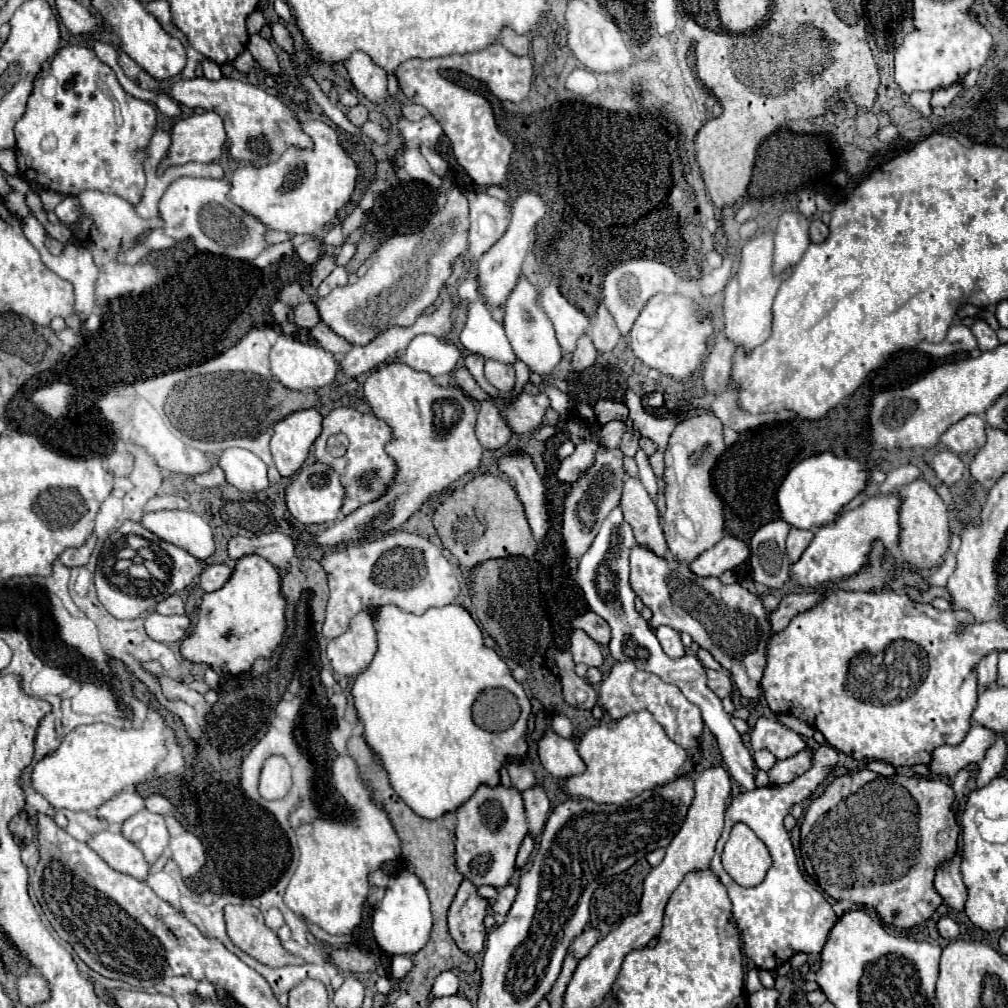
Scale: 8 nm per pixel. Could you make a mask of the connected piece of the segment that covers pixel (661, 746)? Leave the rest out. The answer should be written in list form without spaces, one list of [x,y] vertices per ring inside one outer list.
[[[649,711],[631,713],[609,723],[601,721],[579,739],[577,753],[585,763],[585,771],[561,779],[559,787],[569,797],[591,799],[595,803],[625,803],[645,789],[669,783],[679,775],[679,767],[687,759],[687,751],[665,735]]]

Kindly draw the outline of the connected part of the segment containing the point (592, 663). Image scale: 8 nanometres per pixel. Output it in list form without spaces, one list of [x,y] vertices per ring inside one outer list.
[[[581,629],[571,633],[571,655],[575,663],[585,663],[589,667],[601,667],[603,655],[599,645]]]

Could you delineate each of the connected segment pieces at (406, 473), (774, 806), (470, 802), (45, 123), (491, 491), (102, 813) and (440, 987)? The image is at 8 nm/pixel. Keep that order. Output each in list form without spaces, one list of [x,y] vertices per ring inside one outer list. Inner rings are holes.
[[[389,361],[379,365],[365,381],[365,397],[373,407],[373,413],[383,419],[391,429],[395,441],[385,447],[385,451],[395,459],[399,471],[395,483],[375,503],[367,503],[353,511],[339,523],[309,535],[303,533],[303,539],[317,545],[337,545],[341,541],[359,541],[363,537],[375,537],[385,531],[401,527],[411,513],[415,513],[429,495],[447,489],[451,483],[461,479],[465,473],[471,473],[479,467],[483,447],[475,437],[475,419],[477,411],[473,401],[459,387],[439,387],[431,381],[429,373],[415,371],[399,361]],[[441,399],[451,399],[461,407],[461,419],[447,429],[439,429],[435,423],[433,405]]]
[[[823,745],[813,753],[813,767],[807,773],[803,773],[789,785],[781,785],[781,787],[769,785],[763,789],[757,787],[753,791],[739,793],[733,797],[731,805],[725,811],[725,829],[717,841],[717,851],[711,861],[711,871],[727,887],[729,899],[733,903],[733,919],[741,931],[745,955],[753,959],[759,969],[775,969],[785,961],[789,961],[797,951],[819,955],[837,921],[837,915],[833,913],[831,905],[821,895],[821,891],[817,891],[801,875],[793,843],[788,831],[783,827],[783,819],[791,811],[791,807],[795,803],[803,803],[821,785],[821,781],[831,773],[835,761],[837,761],[837,751],[833,747]],[[739,821],[747,823],[757,833],[757,837],[769,847],[773,857],[773,865],[767,871],[767,877],[763,879],[763,883],[755,887],[737,885],[731,877],[725,877],[725,871],[721,867],[721,851],[724,849],[731,827]]]
[[[503,783],[489,787],[489,785],[479,785],[479,789],[457,809],[457,839],[455,839],[455,861],[457,861],[457,871],[469,879],[475,887],[491,885],[495,889],[501,889],[509,883],[513,871],[515,871],[515,857],[517,849],[527,833],[527,821],[525,821],[525,809],[523,809],[523,797],[521,793],[511,785],[505,787]]]
[[[65,45],[49,61],[49,67],[37,73],[33,81],[33,93],[27,99],[27,111],[15,125],[19,175],[65,197],[79,195],[87,189],[97,189],[115,193],[127,199],[131,205],[139,205],[145,191],[143,163],[147,159],[147,147],[153,133],[155,109],[149,103],[125,93],[115,71],[105,65],[89,47]]]
[[[479,475],[467,485],[457,487],[435,509],[433,525],[443,547],[459,561],[467,579],[473,575],[473,569],[485,561],[509,555],[522,555],[533,560],[537,551],[537,543],[525,519],[523,505],[519,503],[515,489],[501,477]]]
[[[121,791],[119,795],[115,795],[109,801],[105,801],[101,807],[91,811],[91,815],[97,817],[97,819],[105,819],[109,823],[119,823],[121,825],[125,819],[129,819],[131,815],[135,815],[143,807],[145,807],[143,797],[139,793]]]
[[[443,971],[437,977],[435,985],[433,985],[433,997],[435,999],[439,999],[439,997],[451,997],[451,995],[457,993],[457,989],[459,989],[457,975],[453,971]]]

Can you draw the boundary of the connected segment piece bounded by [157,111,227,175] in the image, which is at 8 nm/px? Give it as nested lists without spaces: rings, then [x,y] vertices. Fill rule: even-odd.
[[[195,113],[191,117],[181,117],[173,123],[171,131],[171,147],[169,147],[169,153],[167,153],[167,159],[163,159],[163,163],[159,163],[159,171],[157,175],[163,175],[165,169],[173,167],[173,165],[185,165],[189,161],[195,161],[195,163],[213,163],[221,157],[221,147],[225,143],[225,129],[223,129],[223,121],[217,113]]]

